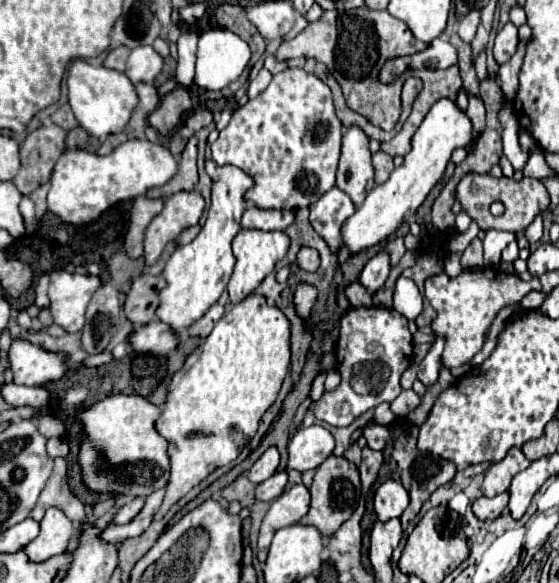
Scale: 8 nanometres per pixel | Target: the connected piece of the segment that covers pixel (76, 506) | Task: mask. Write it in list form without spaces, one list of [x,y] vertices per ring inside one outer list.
[[[55,458],[55,468],[53,474],[49,478],[49,482],[45,484],[37,506],[31,512],[33,520],[41,520],[47,508],[59,508],[65,512],[65,516],[73,522],[81,522],[85,518],[85,506],[83,502],[69,490],[67,484],[67,462],[65,458]]]

